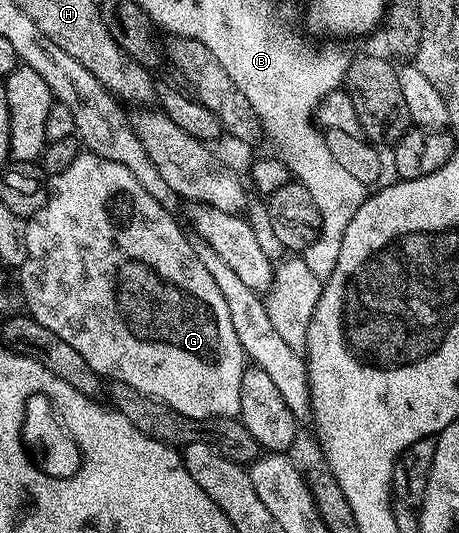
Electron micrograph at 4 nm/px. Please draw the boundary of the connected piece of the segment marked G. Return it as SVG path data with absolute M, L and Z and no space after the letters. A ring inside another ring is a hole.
M86 150L69 166L69 170L61 170L61 174L50 177L47 189L47 201L35 216L27 220L25 246L27 257L17 270L19 288L23 291L23 300L27 303L26 311L32 320L41 322L48 330L53 330L61 342L69 342L85 362L100 378L108 381L125 382L125 386L133 386L133 390L141 390L141 394L159 400L165 406L177 410L177 414L185 414L185 418L208 420L209 418L235 418L241 410L241 378L245 369L245 357L241 342L237 342L237 333L233 330L233 322L229 318L229 306L225 306L225 297L217 290L217 282L209 275L209 270L201 266L197 254L193 250L188 233L179 229L172 213L163 208L153 197L125 170L118 162L109 162L109 158L101 158Z

